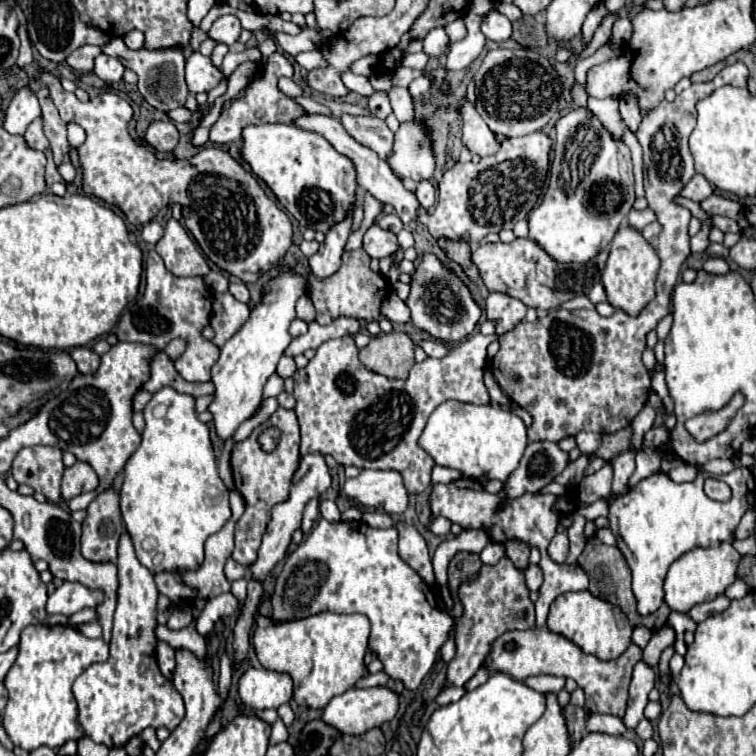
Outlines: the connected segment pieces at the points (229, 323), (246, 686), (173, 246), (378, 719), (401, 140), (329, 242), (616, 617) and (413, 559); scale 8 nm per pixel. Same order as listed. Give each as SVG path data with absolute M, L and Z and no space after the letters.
M224 292L224 294L218 294L216 300L214 300L214 306L212 306L212 318L210 318L210 326L214 328L214 338L212 338L212 344L216 344L218 348L224 346L224 342L234 336L242 322L246 322L246 318L250 316L250 308L248 304L242 304L238 302L232 294Z
M248 668L238 680L238 694L248 708L278 708L292 698L292 678L266 668Z
M174 218L166 222L166 234L156 244L156 252L162 256L166 268L176 276L206 276L210 272L200 249Z
M386 686L378 688L350 688L340 696L334 696L322 710L322 720L334 728L338 728L342 734L364 734L366 730L374 726L382 726L384 722L392 720L398 712L398 694L388 690Z
M420 120L400 124L398 132L394 134L394 146L388 164L402 180L424 180L434 174L436 158L432 152L432 138Z
M352 212L346 216L344 222L332 226L332 230L326 234L326 240L320 244L320 250L308 258L310 274L314 274L316 278L330 278L330 274L338 272L342 264L344 246L350 236L350 226L352 226Z
M570 592L558 596L550 606L548 630L568 638L580 646L582 652L598 656L600 660L616 660L632 642L632 626L626 614L618 606L600 600L590 592Z
M396 522L394 528L398 530L400 534L400 544L398 544L398 554L400 558L410 566L414 568L422 580L430 586L436 584L436 578L434 578L434 570L432 570L432 562L430 562L430 556L428 556L428 548L426 548L426 542L422 538L422 534L406 524L406 522Z

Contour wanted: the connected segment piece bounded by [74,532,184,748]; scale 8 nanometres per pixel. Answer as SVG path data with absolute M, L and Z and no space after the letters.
M122 532L118 542L118 598L116 598L116 612L114 612L114 630L110 642L110 658L104 664L92 664L76 682L74 682L74 696L80 710L80 724L94 742L106 744L108 748L124 746L132 736L138 736L144 728L160 728L166 726L174 730L184 718L184 702L182 696L174 690L174 686L160 674L160 668L154 658L156 646L156 600L158 588L154 584L152 572L140 564L136 558L132 538L128 532Z

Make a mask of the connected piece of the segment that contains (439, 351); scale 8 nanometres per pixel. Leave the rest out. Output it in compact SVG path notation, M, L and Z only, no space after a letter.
M420 340L418 346L422 346L422 350L432 358L442 358L448 354L448 348L438 340Z

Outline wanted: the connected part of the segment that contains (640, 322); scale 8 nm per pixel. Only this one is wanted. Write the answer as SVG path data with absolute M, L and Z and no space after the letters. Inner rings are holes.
M738 62L732 66L726 66L714 80L704 82L704 84L692 84L688 90L684 90L682 94L676 96L674 102L666 102L662 100L654 110L650 110L640 128L638 128L638 142L642 144L644 150L644 166L646 166L646 176L644 176L644 190L646 190L646 200L648 206L656 212L658 222L662 224L662 234L658 236L658 256L660 256L660 272L656 278L656 296L654 300L638 314L638 316L630 316L624 310L616 310L614 316L604 318L600 316L596 310L564 310L564 308L556 308L540 318L536 318L534 322L526 322L522 320L512 332L504 334L500 338L500 350L492 360L492 374L496 378L496 382L500 384L502 392L514 400L520 408L524 408L530 416L532 416L532 426L528 430L528 440L536 442L536 440L548 440L548 442L560 442L566 436L576 436L582 430L590 430L590 432L618 432L620 428L630 426L630 422L634 420L634 416L642 410L642 406L648 400L650 394L650 374L642 364L642 352L646 346L646 334L650 330L656 328L656 324L670 312L670 296L674 286L678 284L678 276L680 276L680 268L684 264L684 260L690 254L690 236L688 236L688 222L692 218L690 210L676 206L672 202L674 196L680 194L682 186L694 176L694 164L692 164L692 154L688 150L688 136L692 134L694 126L696 126L696 102L704 100L706 96L710 96L716 88L720 86L740 86L744 88L748 80L748 68L746 64ZM658 132L666 132L666 140L676 140L676 150L680 154L680 166L678 166L678 176L680 180L660 180L658 178L658 166L654 162L654 148L652 148L652 140Z

